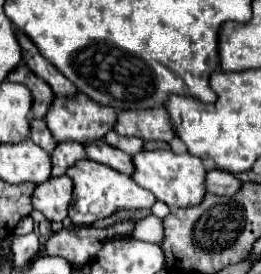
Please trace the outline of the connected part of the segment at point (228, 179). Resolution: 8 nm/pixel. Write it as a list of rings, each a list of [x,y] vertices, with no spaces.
[[[210,170],[206,174],[206,192],[210,194],[218,194],[218,196],[232,196],[236,194],[240,188],[240,180],[230,174],[230,172],[224,172],[224,170]]]

